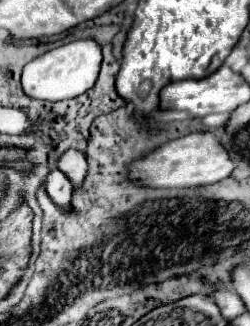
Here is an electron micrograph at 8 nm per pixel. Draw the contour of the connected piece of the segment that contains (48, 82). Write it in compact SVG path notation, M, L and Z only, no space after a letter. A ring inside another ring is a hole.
M79 39L71 41L67 45L55 47L31 63L23 67L21 75L21 87L23 93L33 97L33 99L43 99L43 101L63 101L63 99L73 99L91 89L97 81L101 67L101 47L93 39Z

